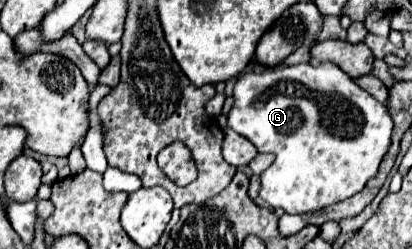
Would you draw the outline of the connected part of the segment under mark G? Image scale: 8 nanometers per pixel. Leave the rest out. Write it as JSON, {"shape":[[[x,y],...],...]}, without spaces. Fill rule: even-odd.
{"shape":[[[305,62],[305,64],[295,64],[295,66],[273,66],[273,68],[267,68],[263,72],[245,72],[239,76],[237,84],[235,84],[235,90],[233,90],[233,108],[231,112],[227,114],[227,126],[233,128],[237,134],[245,136],[249,142],[253,142],[253,146],[259,150],[259,152],[271,152],[275,156],[273,164],[261,174],[261,192],[259,196],[271,204],[273,208],[281,206],[287,214],[307,214],[307,212],[317,212],[317,210],[323,210],[331,204],[337,204],[337,202],[343,202],[347,198],[351,198],[353,194],[361,192],[365,188],[365,184],[377,174],[377,168],[379,168],[379,162],[383,160],[387,148],[389,148],[389,142],[391,142],[391,132],[393,132],[393,120],[389,118],[389,112],[385,108],[385,104],[377,102],[371,94],[367,94],[365,90],[361,90],[339,66],[333,66],[331,62],[317,62],[317,64],[311,64],[311,62]]]}

